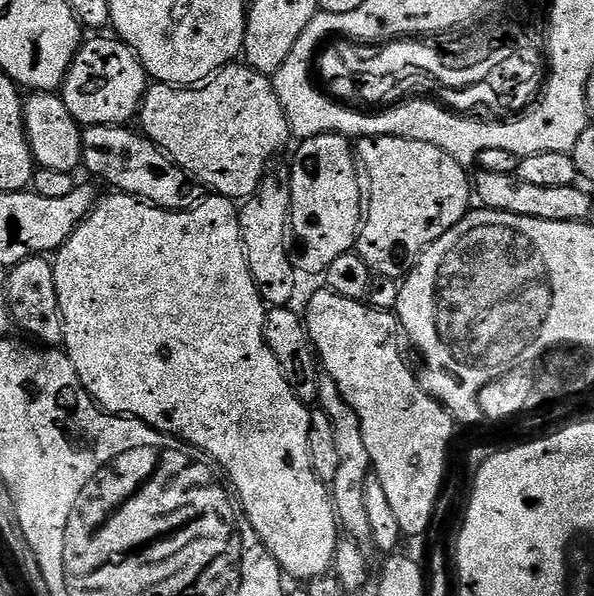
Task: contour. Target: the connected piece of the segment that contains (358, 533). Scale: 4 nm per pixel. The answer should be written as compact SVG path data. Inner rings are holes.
M325 372L317 375L318 397L316 399L317 409L332 420L332 428L336 432L336 453L340 456L340 464L337 465L336 480L332 483L332 501L334 512L340 523L341 529L346 530L351 539L366 540L369 539L370 529L368 520L364 516L364 488L367 478L371 477L372 467L368 448L364 448L364 432L360 428L360 416L344 400L340 388L336 388L336 380ZM363 538L363 539L362 539Z

